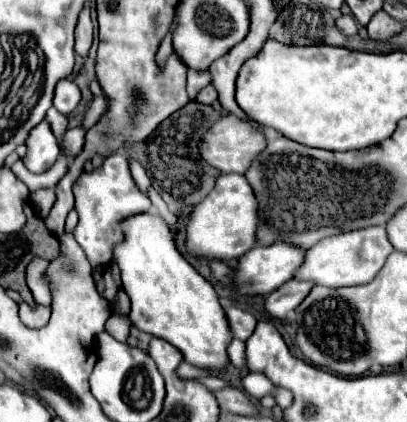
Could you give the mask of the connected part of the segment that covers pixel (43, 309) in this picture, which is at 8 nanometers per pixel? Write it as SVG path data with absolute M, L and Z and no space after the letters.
M18 303L20 307L20 319L24 325L28 325L30 329L40 329L44 327L51 316L50 306L38 306L36 311L30 309L26 303Z

